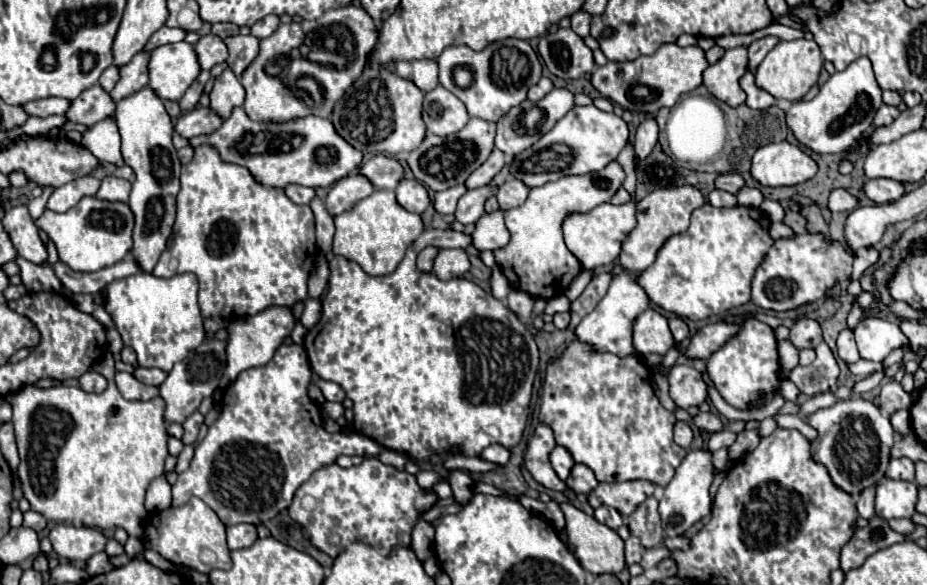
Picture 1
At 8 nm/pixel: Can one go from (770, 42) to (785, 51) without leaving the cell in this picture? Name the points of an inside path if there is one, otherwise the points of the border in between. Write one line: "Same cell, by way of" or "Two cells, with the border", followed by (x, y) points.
Two cells, with the border (754, 72), (756, 68), (761, 64), (761, 61), (765, 59), (767, 53), (769, 53), (771, 49), (774, 49), (780, 40)

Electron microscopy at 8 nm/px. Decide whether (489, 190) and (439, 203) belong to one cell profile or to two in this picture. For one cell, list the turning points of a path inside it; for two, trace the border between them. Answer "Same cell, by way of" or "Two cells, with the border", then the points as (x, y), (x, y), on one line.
Two cells, with the border (454, 214), (454, 212), (457, 210), (459, 199), (461, 199), (461, 197), (463, 197), (463, 195), (465, 195), (465, 193), (467, 193), (468, 190)

